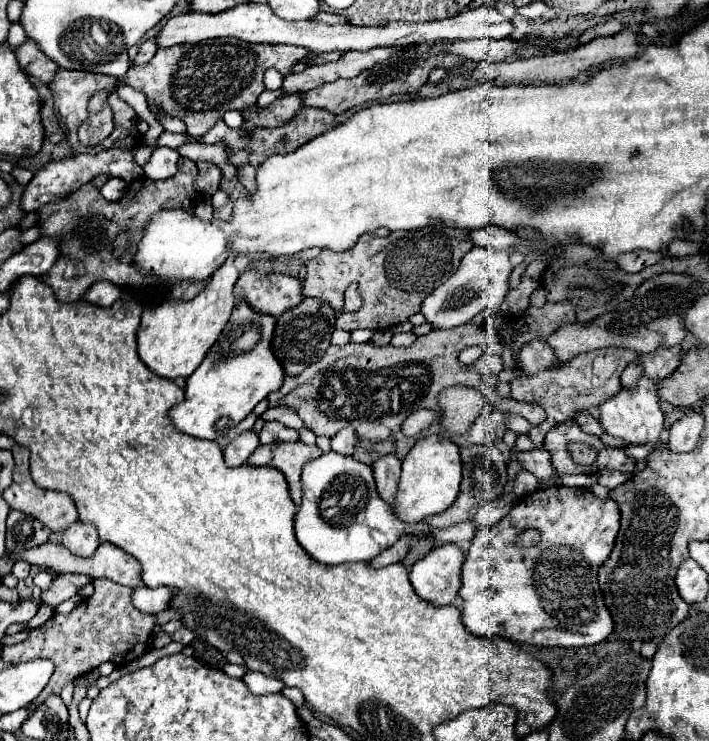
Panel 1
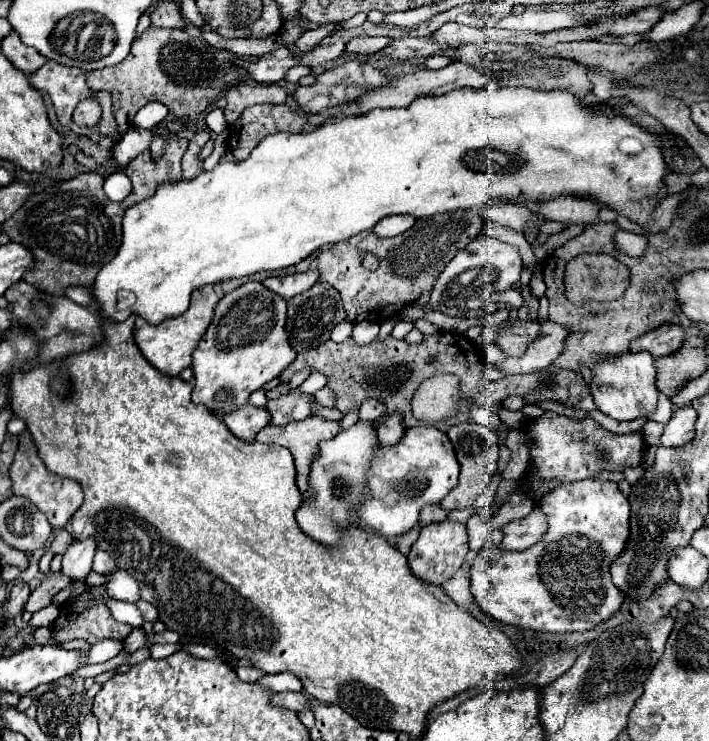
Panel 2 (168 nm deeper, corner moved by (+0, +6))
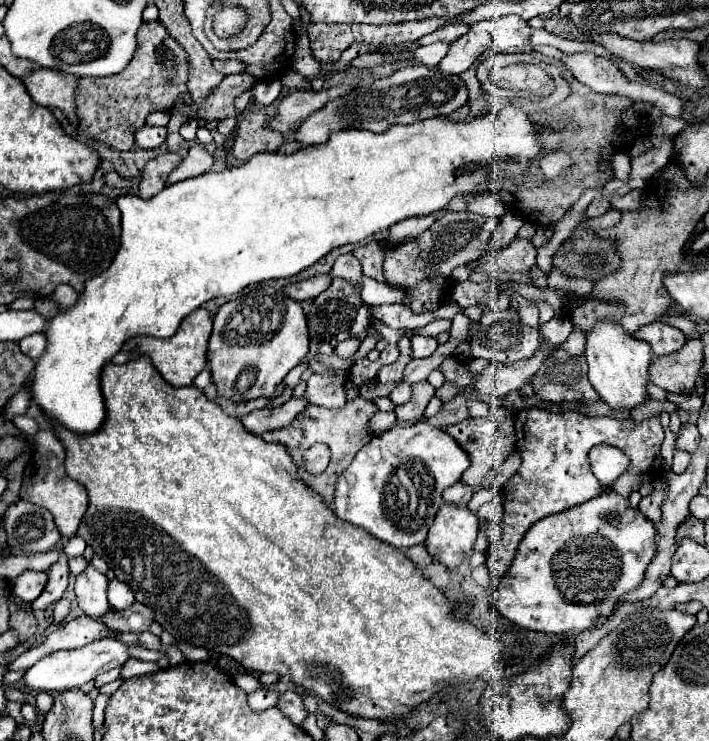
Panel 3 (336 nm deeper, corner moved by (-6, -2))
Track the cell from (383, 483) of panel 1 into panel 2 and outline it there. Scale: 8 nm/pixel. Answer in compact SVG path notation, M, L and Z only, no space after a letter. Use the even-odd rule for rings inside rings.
M400 415L388 417L388 419L378 427L378 439L380 439L380 443L384 443L384 445L390 445L390 443L400 441L400 439L402 439L402 433L404 433L404 425L402 425Z

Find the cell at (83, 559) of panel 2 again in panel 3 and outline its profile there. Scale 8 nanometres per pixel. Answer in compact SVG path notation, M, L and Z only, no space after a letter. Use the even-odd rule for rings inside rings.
M92 563L80 575L76 575L74 593L80 609L88 617L100 617L106 611L110 611L106 589L108 589L108 577L100 573Z

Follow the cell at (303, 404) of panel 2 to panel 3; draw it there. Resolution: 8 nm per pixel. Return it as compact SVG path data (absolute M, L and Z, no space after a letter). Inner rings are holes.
M312 375L308 379L308 389L304 393L304 399L310 405L318 405L326 409L342 409L346 405L344 383L340 383L338 379Z

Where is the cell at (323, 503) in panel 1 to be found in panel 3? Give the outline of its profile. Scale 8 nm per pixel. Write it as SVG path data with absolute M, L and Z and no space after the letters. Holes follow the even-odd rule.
M376 411L374 415L372 415L372 419L370 419L370 433L372 435L380 435L380 433L384 433L384 431L388 431L392 425L394 425L394 421L396 421L396 415L394 415L394 411L388 411L388 413L382 413L382 411Z

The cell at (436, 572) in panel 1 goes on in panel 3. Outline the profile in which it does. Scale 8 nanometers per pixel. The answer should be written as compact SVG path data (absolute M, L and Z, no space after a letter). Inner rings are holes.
M444 503L428 529L426 549L432 559L448 569L468 561L478 535L478 517L468 507Z

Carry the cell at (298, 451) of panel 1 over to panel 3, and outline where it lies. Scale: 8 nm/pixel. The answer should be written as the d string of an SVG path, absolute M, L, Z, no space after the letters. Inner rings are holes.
M362 397L346 403L346 407L342 411L330 411L330 409L324 409L324 407L312 407L312 405L308 405L304 409L304 413L300 413L300 417L290 427L266 433L266 435L262 435L262 439L268 441L268 443L280 443L280 445L284 445L288 449L288 453L292 455L292 461L298 465L298 473L306 481L306 485L310 485L326 503L332 503L334 501L334 489L336 489L338 475L342 475L346 471L346 467L352 463L354 455L372 439L372 435L366 431L366 427L368 427L370 417L374 415L374 411L376 411L376 407L370 401L362 399ZM314 443L326 443L326 445L330 445L330 451L332 451L330 465L320 475L306 473L304 471L304 463L302 463L304 461L302 459L304 451L308 447L312 447Z

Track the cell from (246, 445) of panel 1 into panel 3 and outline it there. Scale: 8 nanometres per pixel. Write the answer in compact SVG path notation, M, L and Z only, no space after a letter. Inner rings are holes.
M302 397L290 399L278 407L250 411L240 421L242 421L246 431L250 431L254 435L262 435L266 431L276 431L276 429L288 427L304 407L306 407L306 403L302 403Z

